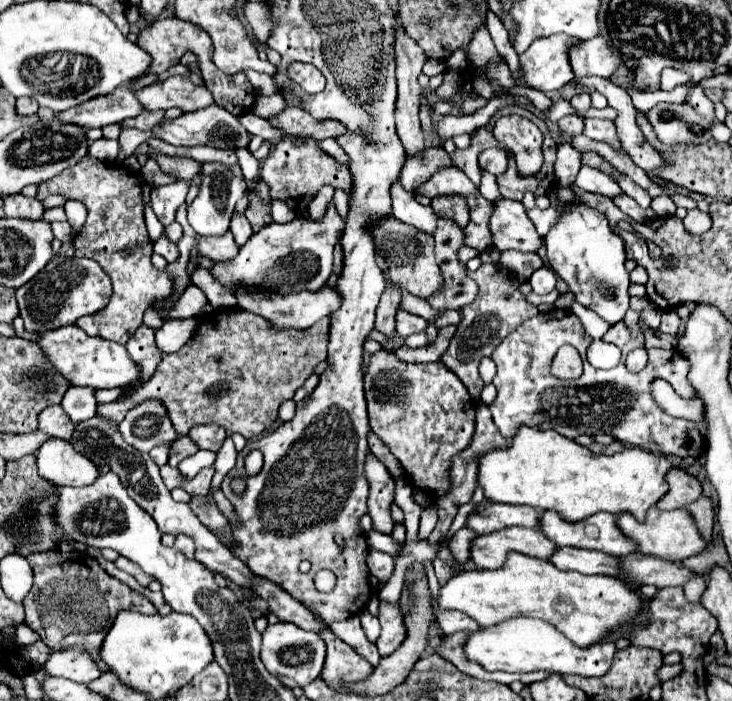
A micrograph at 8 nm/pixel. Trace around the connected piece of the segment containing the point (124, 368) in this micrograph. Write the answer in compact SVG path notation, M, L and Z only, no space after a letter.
M77 325L39 331L37 343L43 349L45 363L49 363L57 373L61 373L71 385L91 387L91 389L125 387L129 381L135 381L139 377L139 369L125 353L125 345L119 345L103 337L91 337Z

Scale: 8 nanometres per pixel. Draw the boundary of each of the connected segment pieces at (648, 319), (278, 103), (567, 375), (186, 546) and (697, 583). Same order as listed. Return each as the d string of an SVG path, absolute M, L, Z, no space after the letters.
M649 305L649 309L641 311L641 321L653 331L659 327L659 319L661 319L661 309L657 309L655 305Z
M275 93L271 97L257 97L255 103L251 105L251 113L259 115L259 117L265 117L265 119L271 119L275 115L279 115L283 109L287 109L287 101L283 99L281 93Z
M573 347L559 349L551 361L551 375L557 379L579 379L581 377L581 357Z
M183 534L177 535L173 546L188 559L195 558L195 545L190 537Z
M695 574L693 577L683 586L685 597L692 603L700 603L701 595L705 590L705 581L703 575Z

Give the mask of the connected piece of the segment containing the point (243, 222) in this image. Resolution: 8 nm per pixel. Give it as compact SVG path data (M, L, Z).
M235 213L233 215L233 219L231 219L231 233L233 233L237 245L243 245L253 235L251 225L249 225L249 221L247 221L247 217L243 213Z

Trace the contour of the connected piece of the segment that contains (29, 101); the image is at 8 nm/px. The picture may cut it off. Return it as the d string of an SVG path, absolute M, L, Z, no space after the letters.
M19 97L17 111L23 115L33 115L33 113L37 113L37 101L33 97Z

